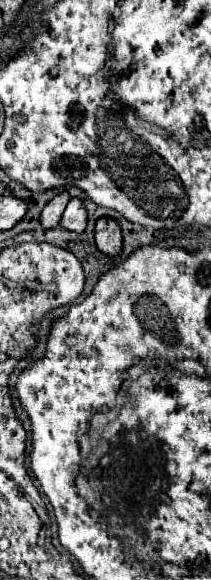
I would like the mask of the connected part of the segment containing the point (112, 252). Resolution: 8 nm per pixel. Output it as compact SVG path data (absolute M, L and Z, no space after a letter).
M100 218L96 222L94 240L98 250L108 256L118 256L122 252L122 230L112 218Z

